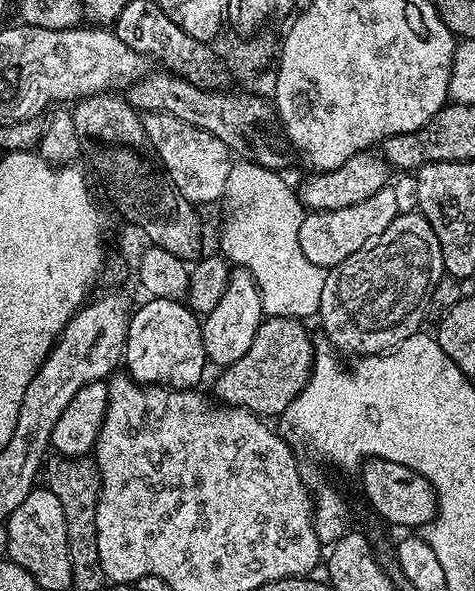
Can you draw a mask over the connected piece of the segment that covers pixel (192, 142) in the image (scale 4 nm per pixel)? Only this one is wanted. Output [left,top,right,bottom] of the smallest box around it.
[141,114,234,207]

